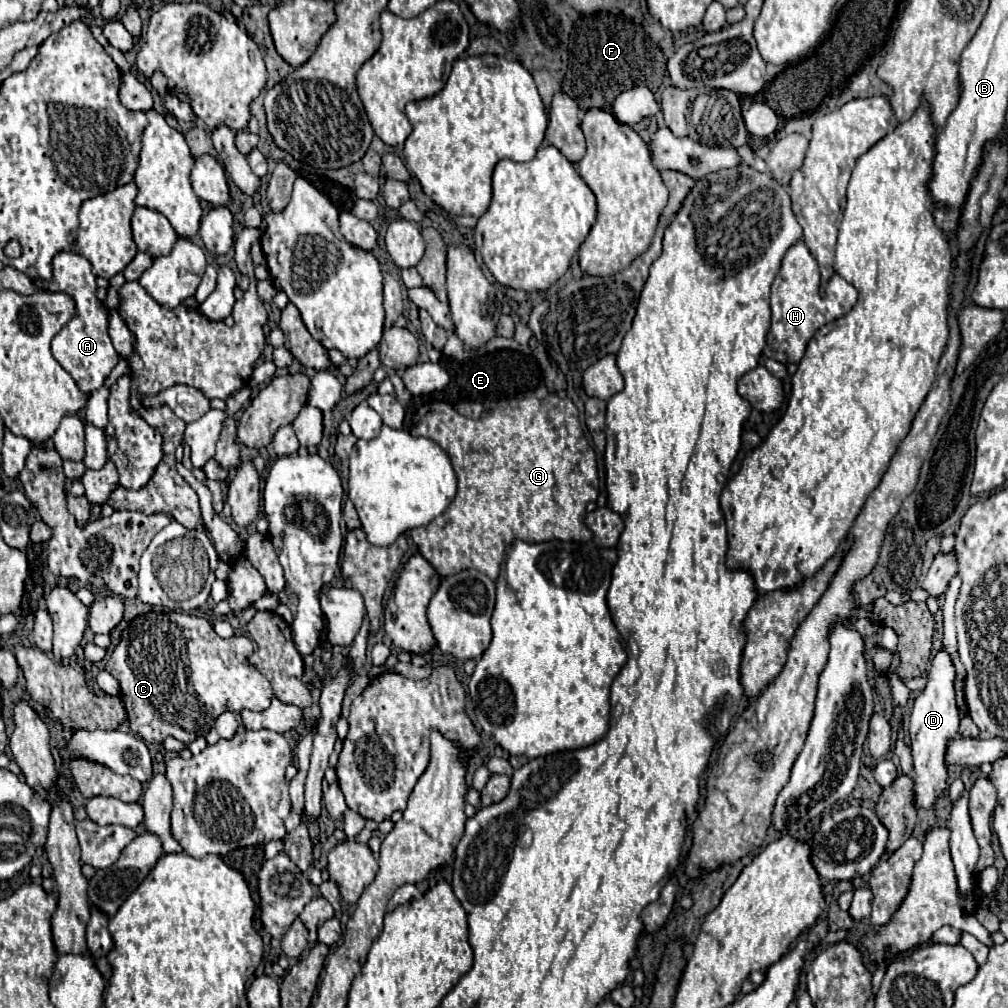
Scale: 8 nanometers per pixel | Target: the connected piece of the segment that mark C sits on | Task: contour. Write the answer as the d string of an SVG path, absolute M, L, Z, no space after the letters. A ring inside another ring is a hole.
M150 611L146 615L138 615L130 621L130 625L122 631L122 637L120 637L120 643L114 647L112 655L108 657L108 663L106 663L106 671L112 673L116 679L118 679L118 685L120 685L120 695L122 695L122 701L124 701L124 707L126 707L126 713L128 713L128 721L130 721L130 731L140 735L146 743L152 743L152 745L162 745L166 737L176 737L180 741L194 741L196 737L204 737L218 715L222 715L224 711L232 711L232 713L240 713L244 709L252 709L252 711L262 711L270 705L274 693L272 693L272 687L270 687L270 681L256 669L248 663L248 655L252 655L254 651L254 643L244 637L244 635L232 635L228 639L222 639L216 635L216 631L212 629L212 625L204 619L204 617L196 617L196 615L188 615L188 613L178 613L178 611ZM158 639L164 639L168 643L162 643L162 645L168 645L168 649L164 649L164 657L158 659ZM180 663L190 663L190 677L188 677L188 683L182 683L180 685Z

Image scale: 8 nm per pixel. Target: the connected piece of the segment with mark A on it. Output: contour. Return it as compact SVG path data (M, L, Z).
M60 253L54 259L54 279L50 283L38 281L38 287L68 293L76 301L74 319L52 339L52 355L76 379L78 387L90 395L104 383L120 359L108 335L108 309L96 299L96 277L90 261L78 253Z

